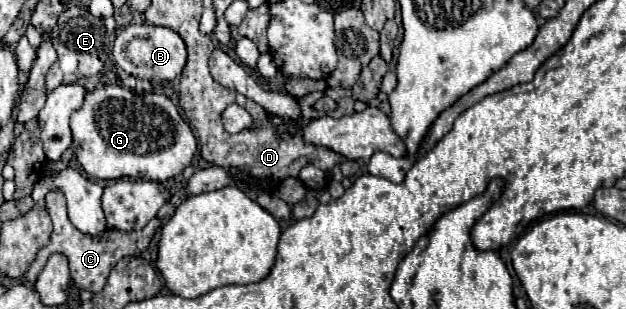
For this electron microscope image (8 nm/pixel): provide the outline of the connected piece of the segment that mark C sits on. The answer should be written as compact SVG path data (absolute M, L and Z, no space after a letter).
M50 192L46 196L46 208L50 212L50 218L54 222L54 232L52 232L52 238L50 238L50 244L46 248L42 248L36 256L36 260L32 262L30 268L26 272L26 281L30 286L34 286L38 274L42 272L42 268L46 266L48 258L52 254L62 254L68 258L68 266L70 266L70 276L72 276L72 282L80 288L80 290L90 290L90 292L100 292L106 284L106 278L112 270L112 266L124 258L124 256L136 256L140 252L144 252L152 240L152 236L156 234L156 230L160 230L160 224L162 220L160 218L152 218L152 222L146 224L146 228L142 230L134 230L134 232L124 232L124 230L106 230L104 234L98 234L98 236L88 236L88 234L82 234L80 230L76 230L72 226L72 222L68 220L68 214L66 214L66 204L64 204L64 196L60 196L60 192Z

